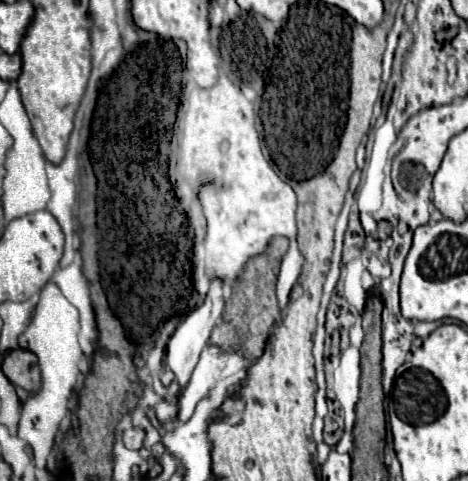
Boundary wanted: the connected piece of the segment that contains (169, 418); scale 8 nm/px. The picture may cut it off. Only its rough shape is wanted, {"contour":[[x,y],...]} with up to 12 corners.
{"contour":[[172,400],[156,404],[156,414],[162,424],[174,424],[176,404]]}

